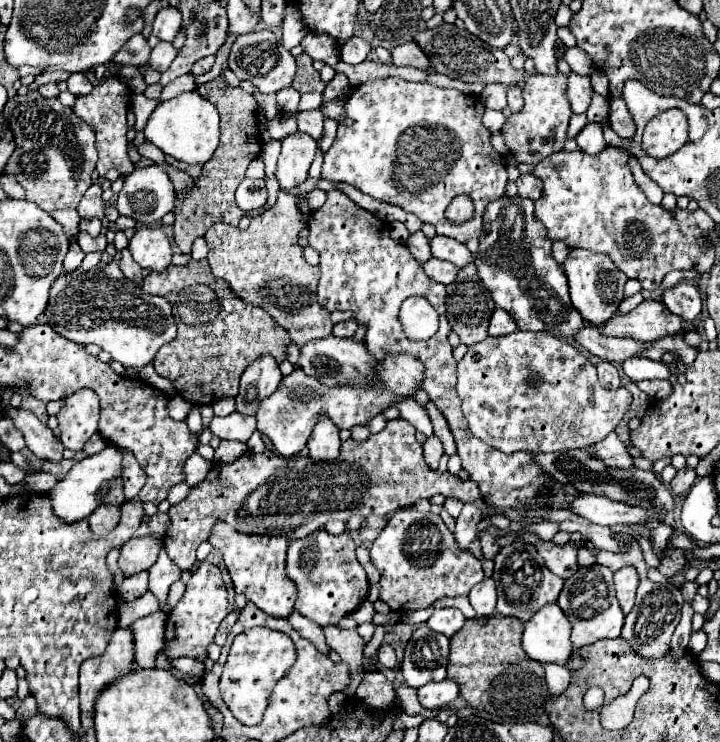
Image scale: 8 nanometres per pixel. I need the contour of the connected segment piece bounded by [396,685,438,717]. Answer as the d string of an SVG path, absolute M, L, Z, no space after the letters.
M401 685L397 690L397 705L398 707L408 715L425 715L425 717L433 717L437 713L438 709L425 709L423 708L417 698L417 690L409 688L406 685Z

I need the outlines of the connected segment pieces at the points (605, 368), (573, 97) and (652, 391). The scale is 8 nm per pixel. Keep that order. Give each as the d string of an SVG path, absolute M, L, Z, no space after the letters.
M601 361L597 365L597 373L599 373L599 383L607 389L619 389L621 387L621 379L619 379L619 371L615 365Z
M571 73L567 77L567 99L571 103L573 113L585 113L591 101L593 89L589 77L581 77L577 73Z
M633 381L643 393L647 393L653 401L667 399L671 395L671 383L669 381Z

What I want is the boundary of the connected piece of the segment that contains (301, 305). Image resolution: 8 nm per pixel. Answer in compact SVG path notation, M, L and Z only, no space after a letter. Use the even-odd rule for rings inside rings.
M279 187L277 203L253 217L245 231L219 223L209 227L205 233L211 273L227 281L235 295L239 295L245 303L263 307L291 335L291 341L297 347L303 347L307 341L329 337L333 329L329 311L319 307L315 299L319 267L305 261L303 247L297 243L297 235L305 227L307 217L295 207L293 195Z

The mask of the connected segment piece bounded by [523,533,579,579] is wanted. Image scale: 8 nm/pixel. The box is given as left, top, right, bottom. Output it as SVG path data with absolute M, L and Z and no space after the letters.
M525 533L523 535L525 543L531 543L537 547L539 555L543 557L545 565L549 571L553 571L555 575L569 579L575 571L577 571L577 547L567 543L567 545L553 545L551 541L541 541L539 537Z

